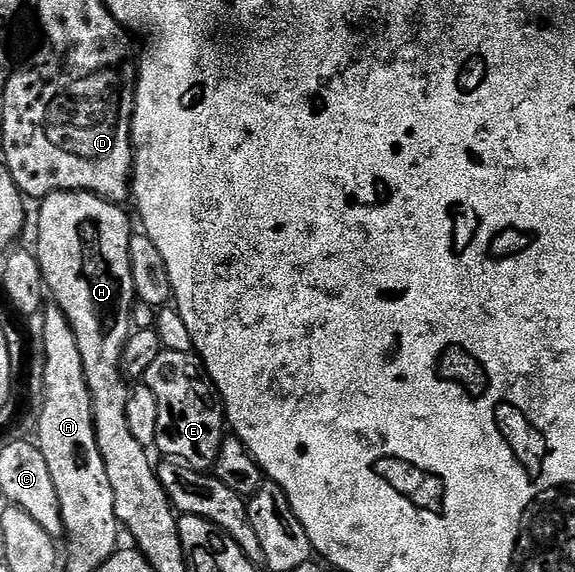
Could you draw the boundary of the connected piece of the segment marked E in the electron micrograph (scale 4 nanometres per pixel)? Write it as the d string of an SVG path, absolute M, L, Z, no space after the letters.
M162 350L149 364L145 375L145 384L157 396L157 436L154 449L160 450L163 456L178 460L194 470L210 471L217 460L217 452L221 452L221 444L225 437L225 411L222 401L217 397L215 385L203 366L203 361L194 352L173 352Z

